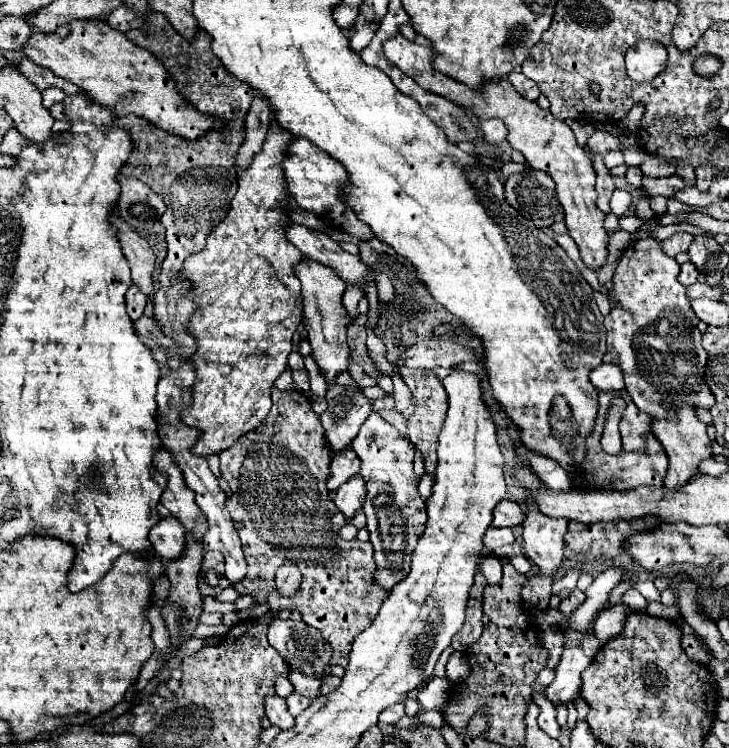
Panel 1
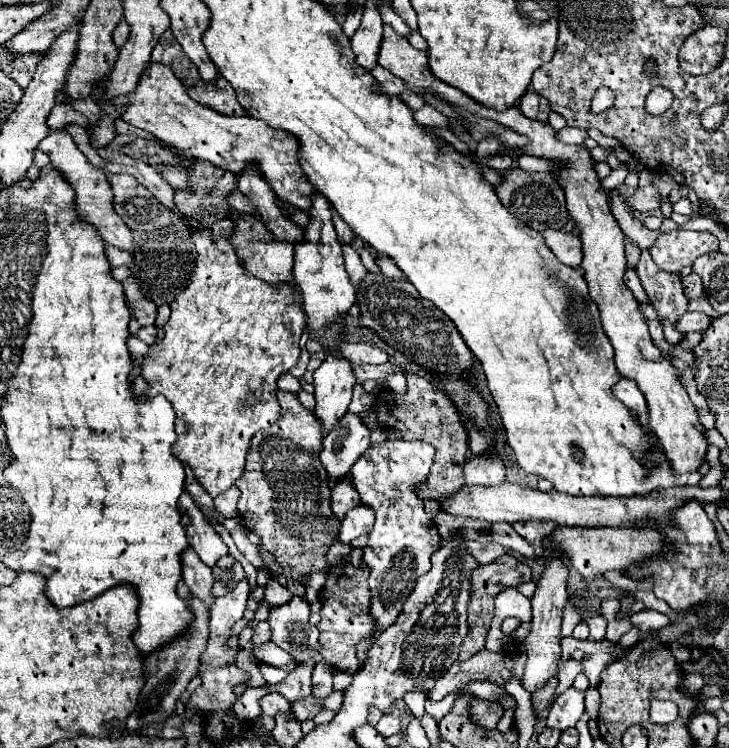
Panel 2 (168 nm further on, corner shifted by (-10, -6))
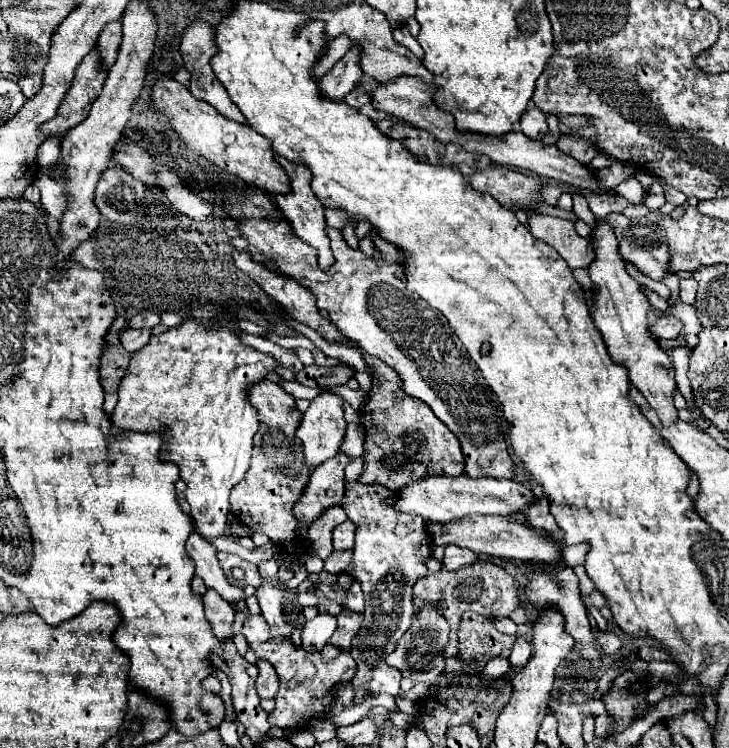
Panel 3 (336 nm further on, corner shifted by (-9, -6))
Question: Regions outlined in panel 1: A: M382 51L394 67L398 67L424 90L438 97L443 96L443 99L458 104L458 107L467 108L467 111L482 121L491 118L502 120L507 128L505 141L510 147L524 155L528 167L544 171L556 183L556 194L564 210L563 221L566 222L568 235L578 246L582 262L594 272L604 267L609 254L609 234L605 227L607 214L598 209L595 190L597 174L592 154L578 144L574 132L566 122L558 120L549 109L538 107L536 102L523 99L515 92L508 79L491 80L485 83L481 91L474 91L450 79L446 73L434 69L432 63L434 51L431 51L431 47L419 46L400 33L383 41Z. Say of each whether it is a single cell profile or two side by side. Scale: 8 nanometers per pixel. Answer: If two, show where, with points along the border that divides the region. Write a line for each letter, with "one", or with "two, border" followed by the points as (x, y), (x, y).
A: one

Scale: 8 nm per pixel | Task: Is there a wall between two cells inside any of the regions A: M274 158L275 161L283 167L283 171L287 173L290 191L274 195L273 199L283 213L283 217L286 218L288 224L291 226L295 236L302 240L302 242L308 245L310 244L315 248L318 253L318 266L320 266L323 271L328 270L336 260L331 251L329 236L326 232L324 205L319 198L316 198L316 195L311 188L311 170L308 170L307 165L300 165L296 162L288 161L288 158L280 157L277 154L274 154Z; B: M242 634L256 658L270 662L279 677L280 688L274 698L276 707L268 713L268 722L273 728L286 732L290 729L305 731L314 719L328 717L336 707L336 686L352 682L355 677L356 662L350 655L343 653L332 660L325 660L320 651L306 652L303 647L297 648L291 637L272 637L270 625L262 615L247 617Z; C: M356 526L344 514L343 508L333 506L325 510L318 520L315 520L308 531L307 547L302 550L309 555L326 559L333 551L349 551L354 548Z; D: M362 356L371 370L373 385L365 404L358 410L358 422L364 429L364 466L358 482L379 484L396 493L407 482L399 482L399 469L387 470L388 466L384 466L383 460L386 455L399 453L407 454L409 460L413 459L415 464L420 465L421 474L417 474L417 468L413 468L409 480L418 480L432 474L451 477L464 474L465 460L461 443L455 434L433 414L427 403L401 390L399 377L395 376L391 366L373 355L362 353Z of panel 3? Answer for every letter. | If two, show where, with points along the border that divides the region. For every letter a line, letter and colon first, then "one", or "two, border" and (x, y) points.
A: one
B: one
C: two, border (347, 519), (339, 523), (332, 530), (331, 542), (334, 550)
D: one

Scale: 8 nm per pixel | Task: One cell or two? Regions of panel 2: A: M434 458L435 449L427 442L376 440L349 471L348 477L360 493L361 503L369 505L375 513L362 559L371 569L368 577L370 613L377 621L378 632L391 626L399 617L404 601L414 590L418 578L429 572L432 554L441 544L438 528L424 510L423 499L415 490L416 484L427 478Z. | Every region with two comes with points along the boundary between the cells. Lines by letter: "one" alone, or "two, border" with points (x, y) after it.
A: one

